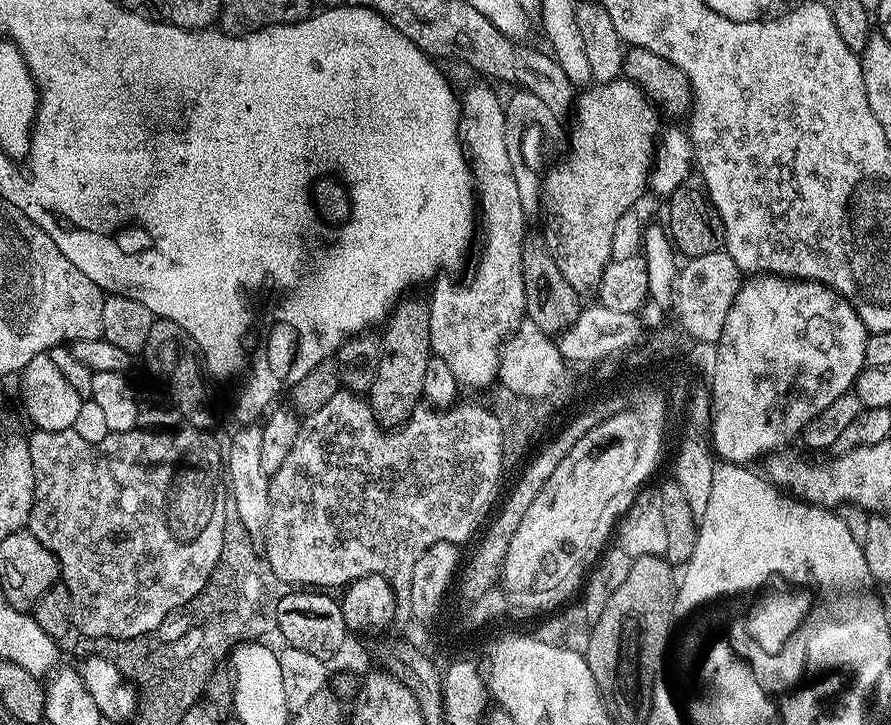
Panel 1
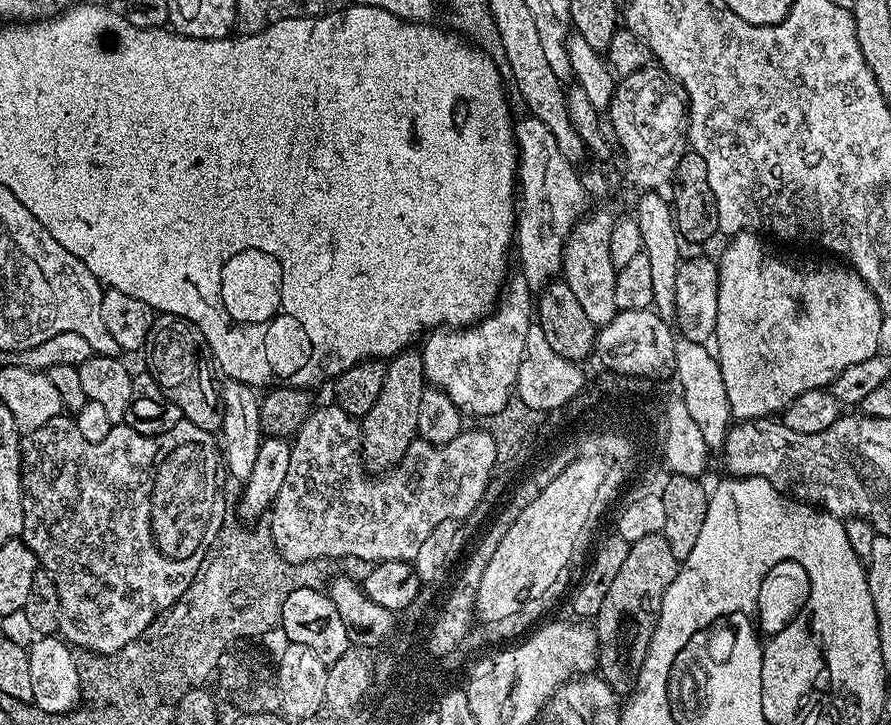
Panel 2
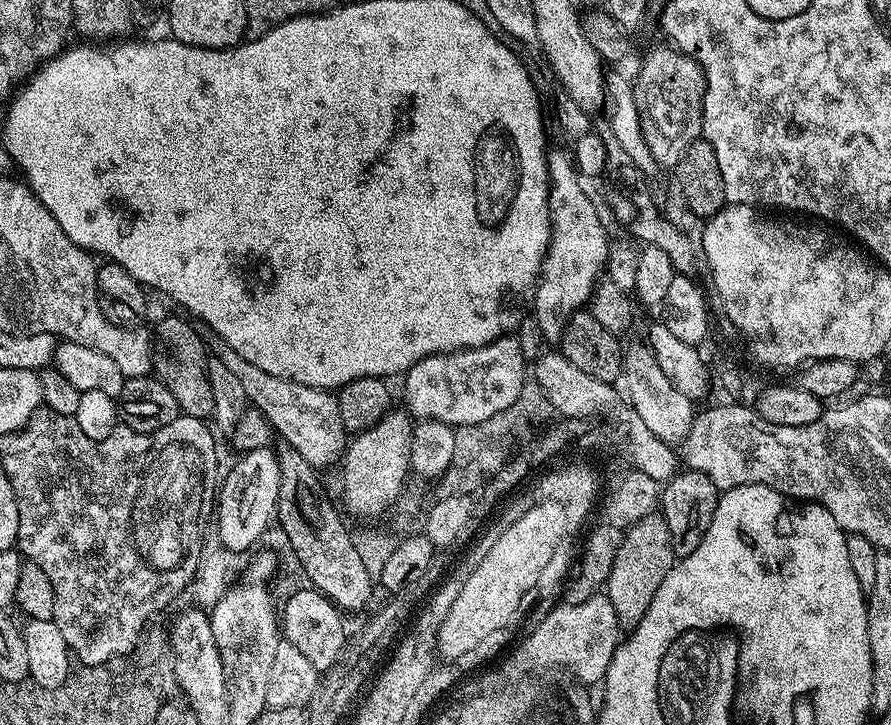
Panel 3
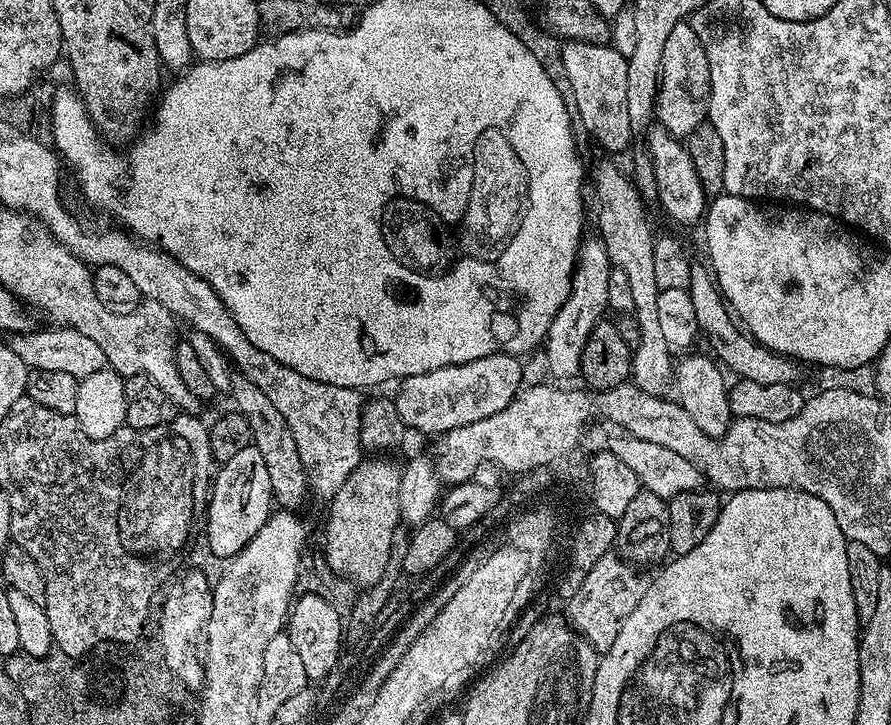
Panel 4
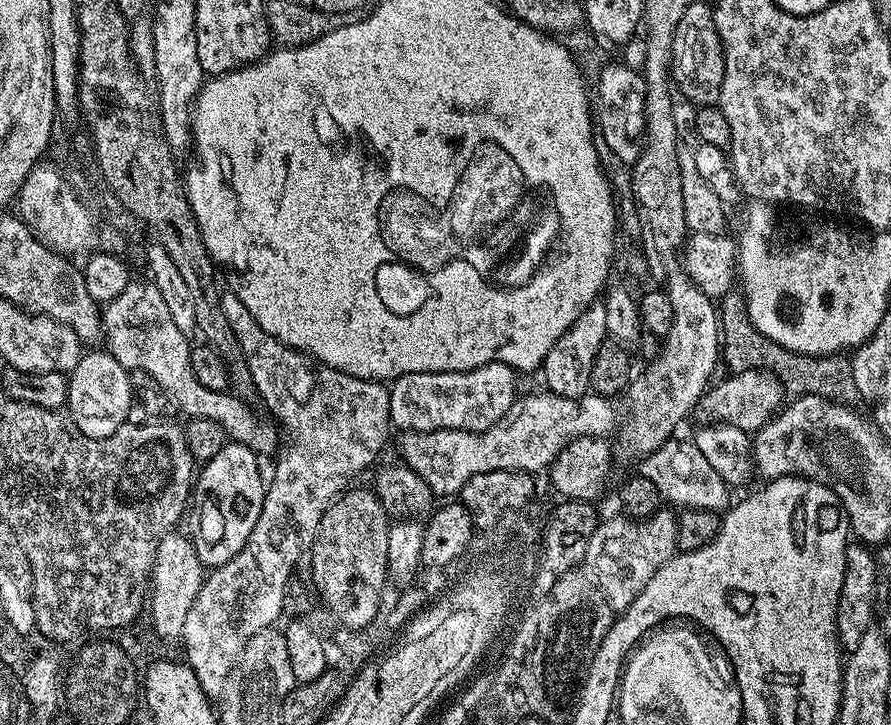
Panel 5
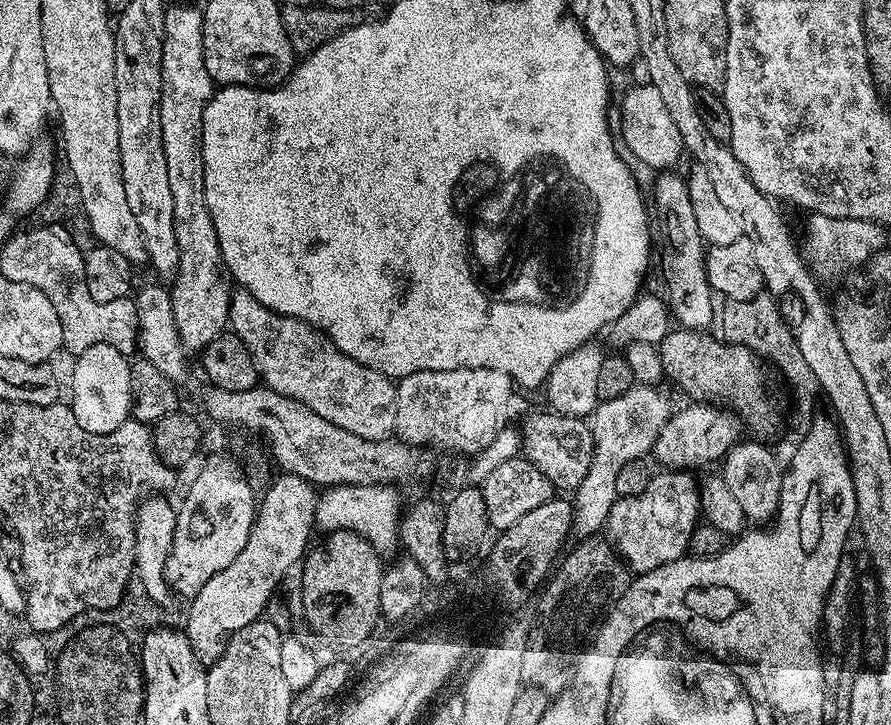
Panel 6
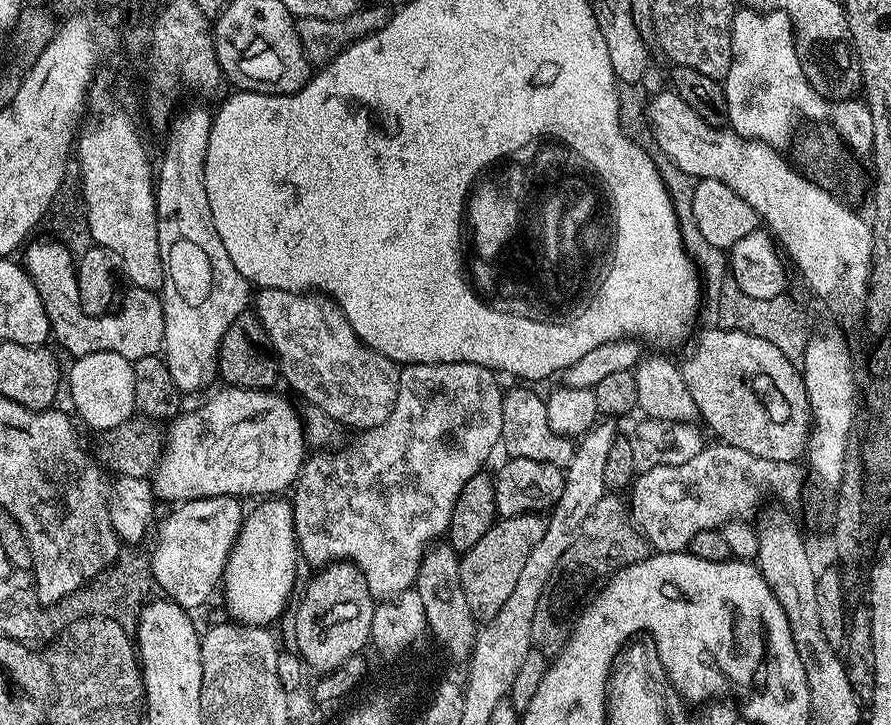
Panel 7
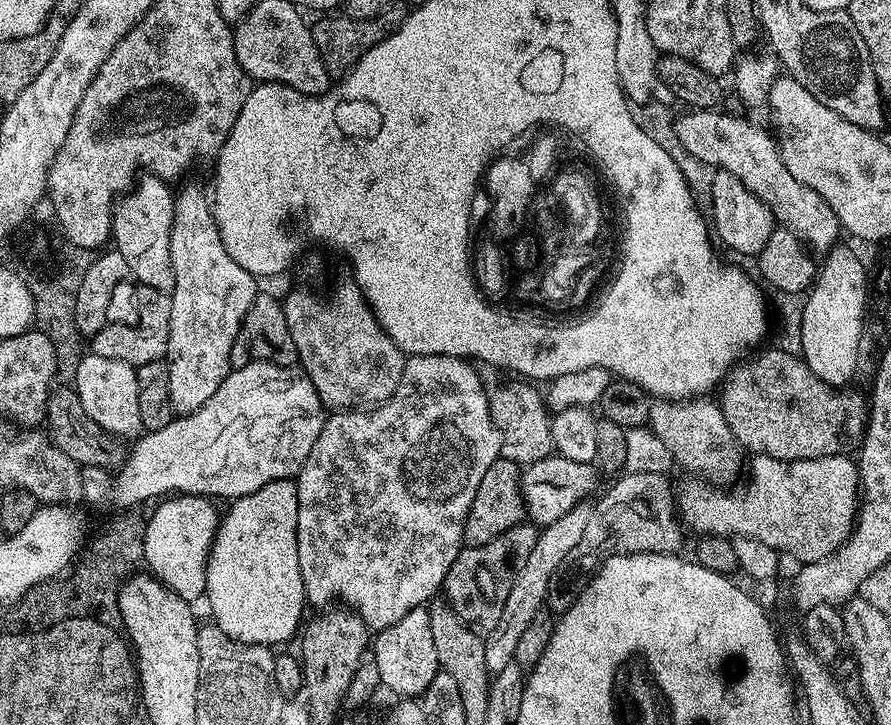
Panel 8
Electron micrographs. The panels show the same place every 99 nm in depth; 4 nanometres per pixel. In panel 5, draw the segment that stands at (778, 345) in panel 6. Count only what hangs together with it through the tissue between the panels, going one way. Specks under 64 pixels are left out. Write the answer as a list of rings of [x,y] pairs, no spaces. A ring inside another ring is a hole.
[[[728,293],[718,304],[721,329],[721,359],[727,371],[738,374],[744,370],[764,369],[774,373],[783,382],[785,393],[792,398],[798,396],[829,395],[833,382],[849,387],[852,380],[852,363],[849,357],[819,357],[800,355],[785,348],[778,348],[753,326],[739,293]]]

